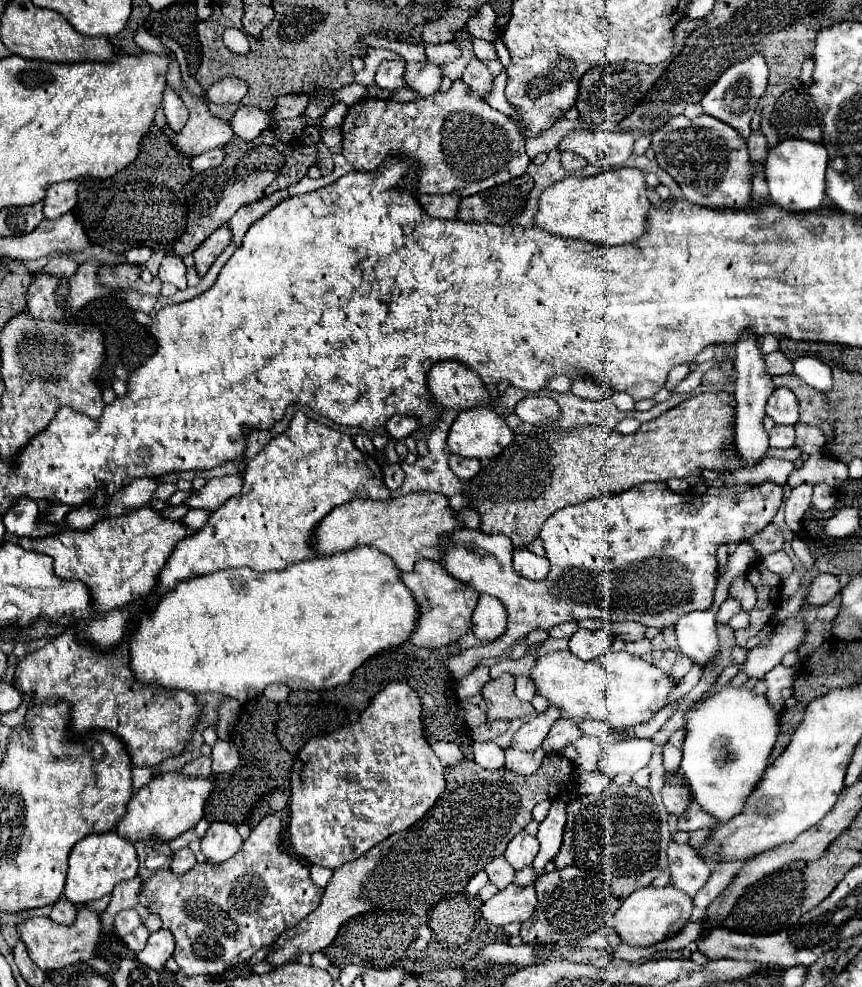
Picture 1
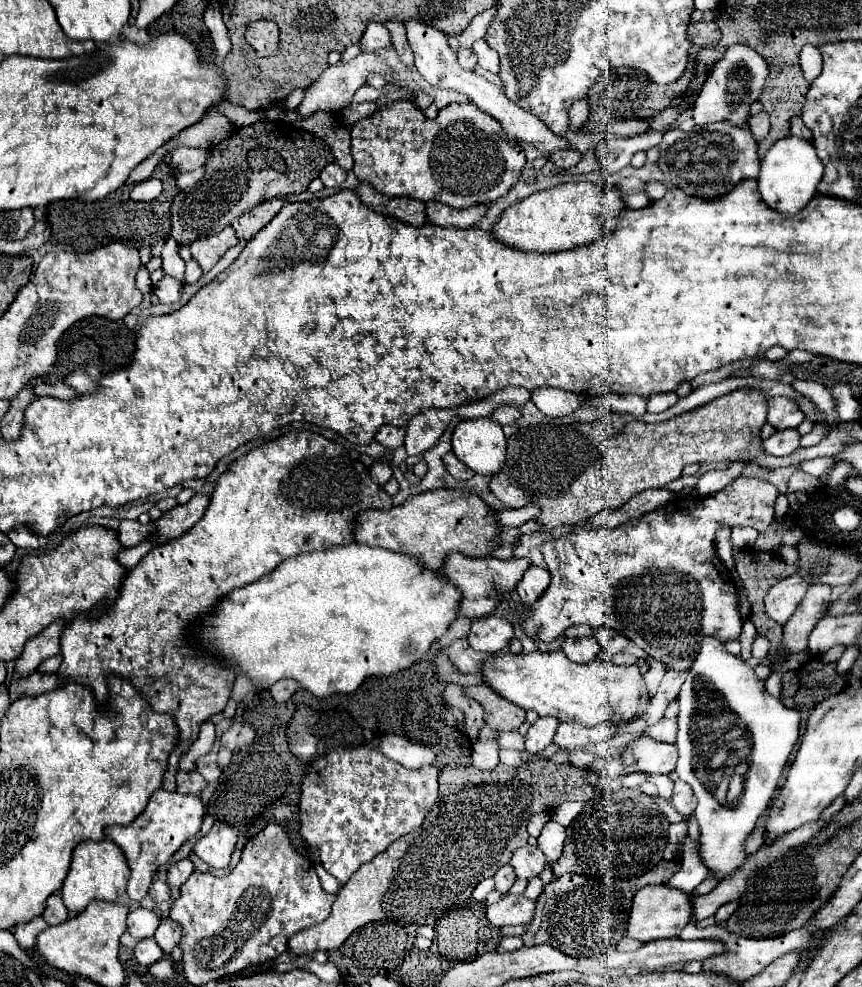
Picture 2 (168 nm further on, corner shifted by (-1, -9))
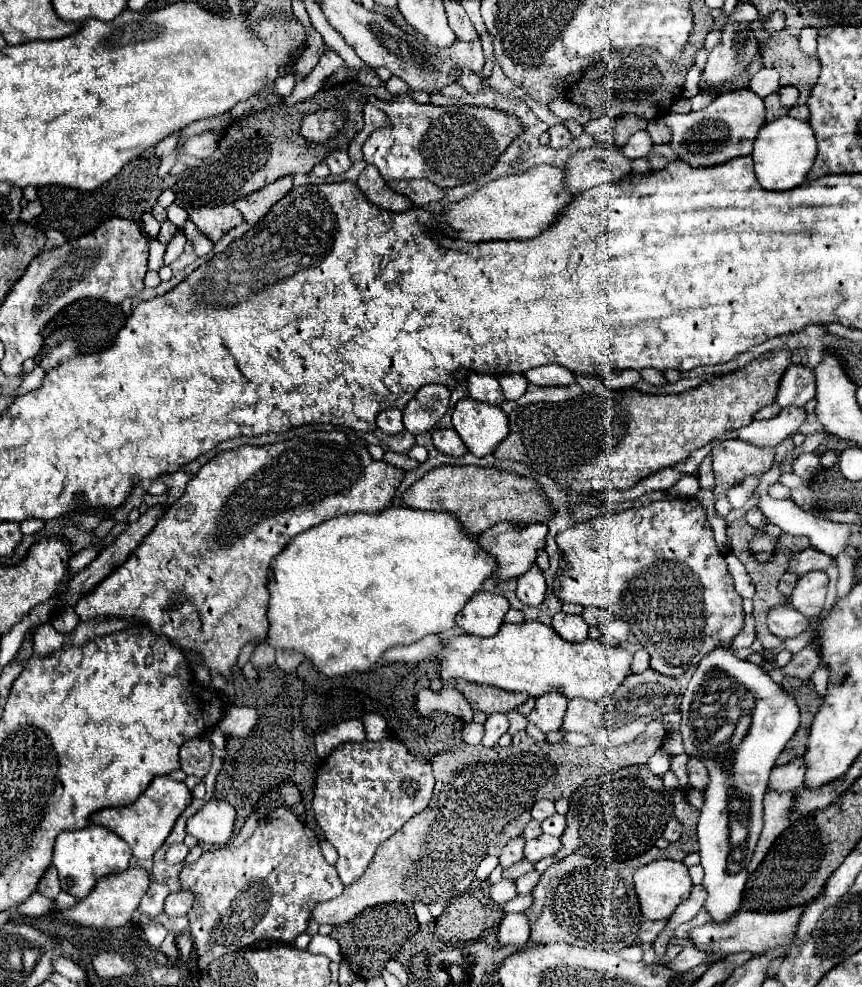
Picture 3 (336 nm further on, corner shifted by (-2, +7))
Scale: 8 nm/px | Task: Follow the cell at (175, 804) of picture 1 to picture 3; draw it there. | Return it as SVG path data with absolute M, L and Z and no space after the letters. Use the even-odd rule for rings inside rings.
M158 776L150 782L146 792L140 794L140 798L130 806L100 810L90 820L92 824L104 826L116 832L132 848L132 856L136 860L152 860L154 852L164 844L178 816L188 808L190 802L192 802L192 792L186 788L184 782L176 782L170 776Z

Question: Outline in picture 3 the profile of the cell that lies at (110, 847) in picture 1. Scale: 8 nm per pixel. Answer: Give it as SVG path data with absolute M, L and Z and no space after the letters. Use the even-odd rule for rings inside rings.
M90 824L88 828L82 828L82 830L66 830L56 838L56 844L54 844L54 866L58 870L62 890L72 894L78 900L86 898L92 892L98 878L124 872L128 868L130 856L132 852L128 844L120 840L120 836L96 824Z

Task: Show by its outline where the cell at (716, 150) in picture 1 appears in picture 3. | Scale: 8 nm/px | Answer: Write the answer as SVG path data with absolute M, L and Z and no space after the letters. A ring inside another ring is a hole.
M738 88L716 96L714 102L700 112L668 112L662 116L662 120L672 132L670 148L678 154L678 160L688 162L692 168L708 168L752 154L754 140L764 126L764 116L764 102L750 88Z

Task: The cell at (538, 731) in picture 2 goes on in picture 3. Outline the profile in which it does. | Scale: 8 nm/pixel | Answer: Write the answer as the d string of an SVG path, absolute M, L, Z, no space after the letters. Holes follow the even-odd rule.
M556 692L544 694L544 696L536 698L536 706L528 714L528 720L532 724L536 724L544 734L560 730L562 718L564 718L564 712L566 712L566 702L568 700L560 694L556 694Z

